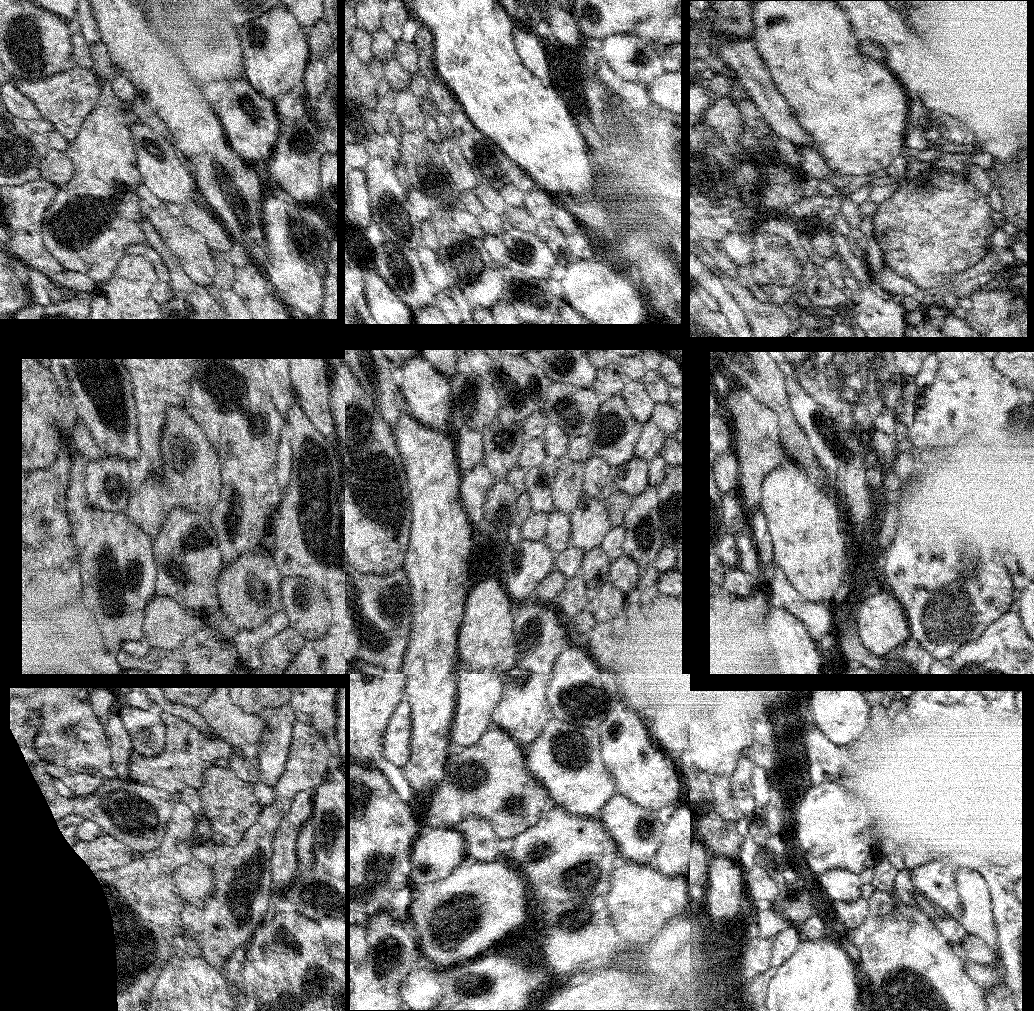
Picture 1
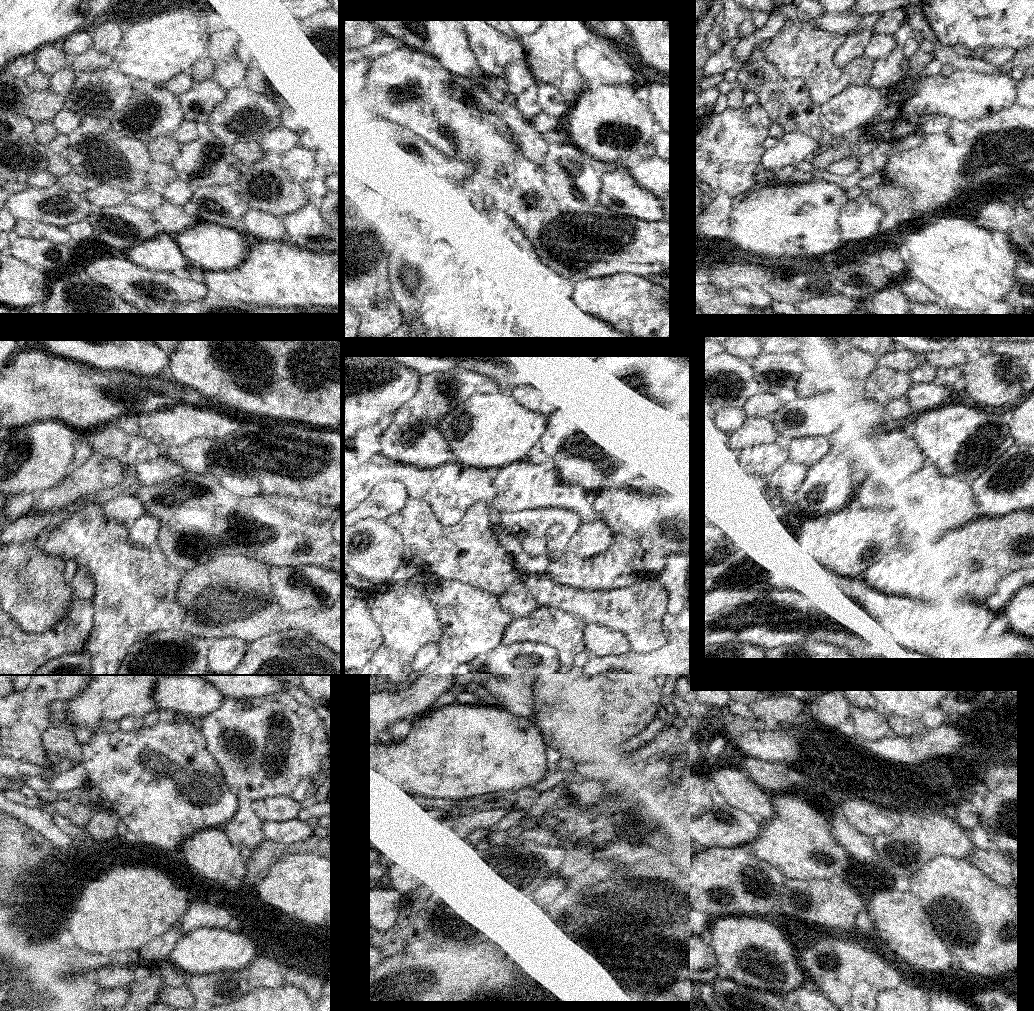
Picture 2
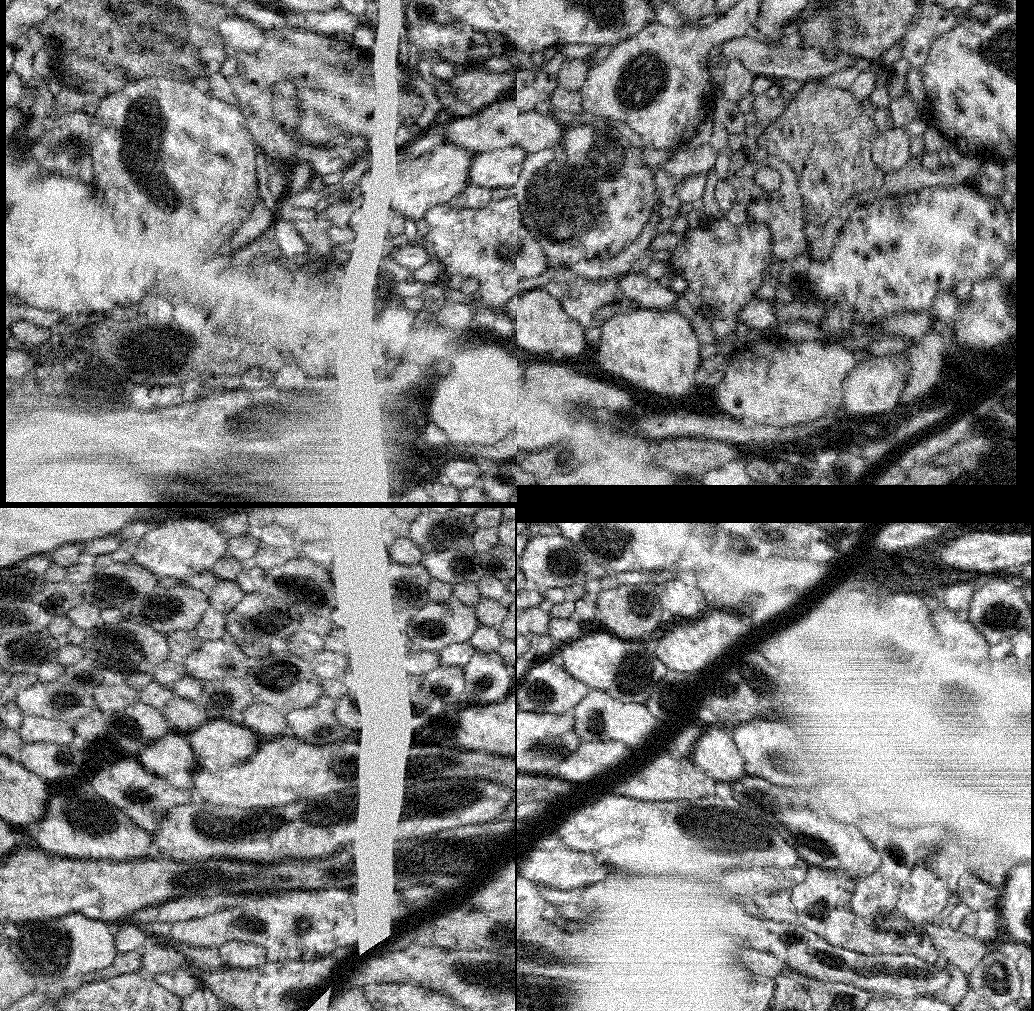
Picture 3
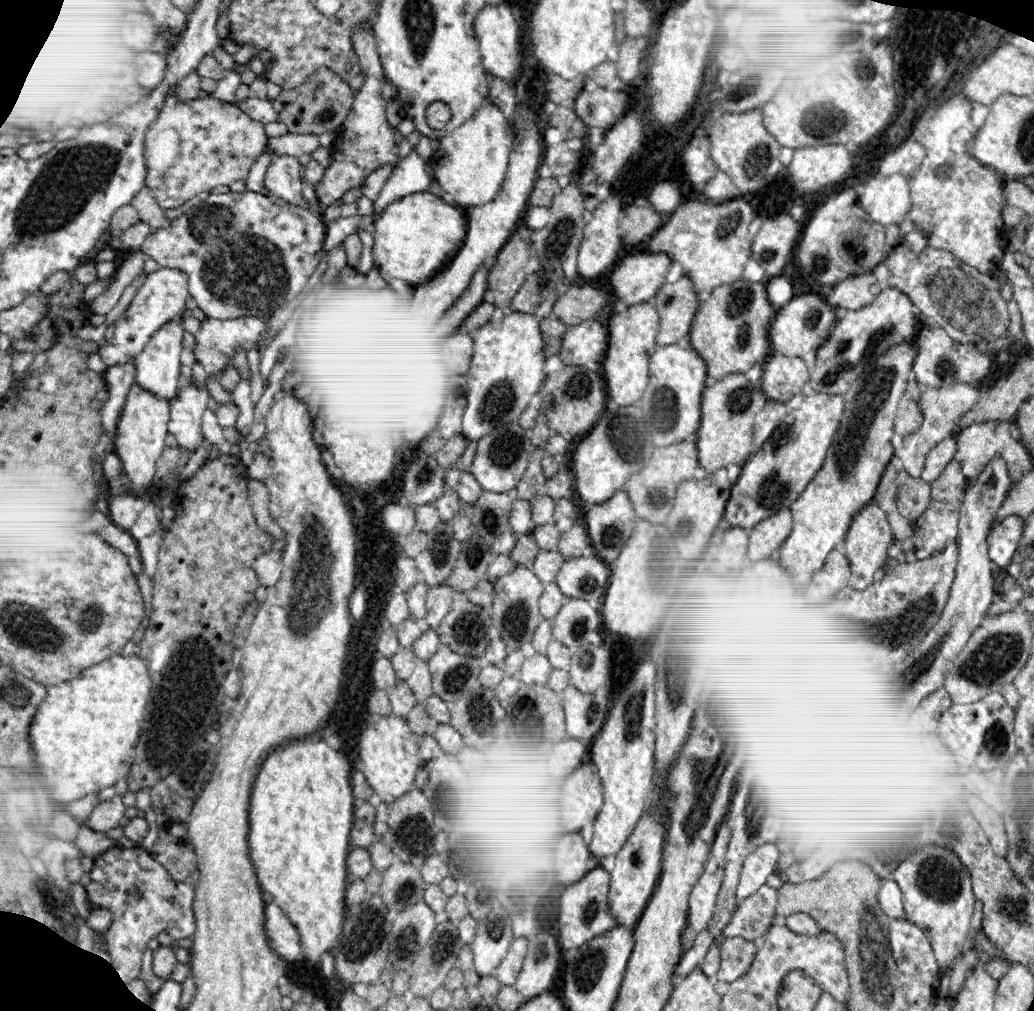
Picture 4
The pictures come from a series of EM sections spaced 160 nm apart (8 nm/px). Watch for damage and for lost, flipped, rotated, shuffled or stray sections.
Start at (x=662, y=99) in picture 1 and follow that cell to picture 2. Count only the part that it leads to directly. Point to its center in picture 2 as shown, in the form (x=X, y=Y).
(x=381, y=907)

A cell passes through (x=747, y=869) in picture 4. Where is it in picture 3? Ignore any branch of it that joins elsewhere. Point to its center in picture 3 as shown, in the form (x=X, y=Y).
(x=237, y=955)

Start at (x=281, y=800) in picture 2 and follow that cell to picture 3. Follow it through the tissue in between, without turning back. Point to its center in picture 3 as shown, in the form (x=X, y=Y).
(x=599, y=270)

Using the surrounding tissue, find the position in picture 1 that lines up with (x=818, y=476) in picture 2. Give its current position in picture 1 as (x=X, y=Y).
(x=540, y=545)

